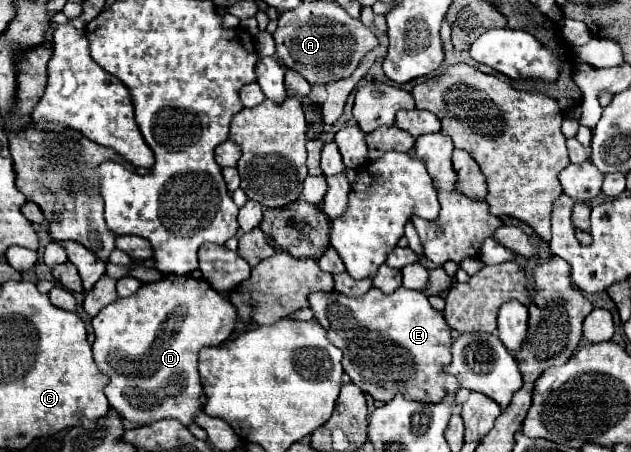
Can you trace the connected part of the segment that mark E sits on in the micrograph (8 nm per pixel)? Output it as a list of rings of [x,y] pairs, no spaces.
[[[406,287],[396,289],[390,295],[384,295],[380,289],[370,289],[362,297],[344,297],[336,291],[332,293],[312,293],[310,307],[314,309],[316,319],[326,329],[328,339],[334,347],[344,351],[344,371],[350,375],[364,393],[372,395],[378,401],[392,401],[396,393],[402,393],[406,399],[422,403],[438,403],[448,395],[458,393],[458,383],[454,377],[444,373],[444,367],[452,361],[452,337],[450,327],[446,325],[440,311],[432,309],[428,297],[422,291],[412,291]]]

